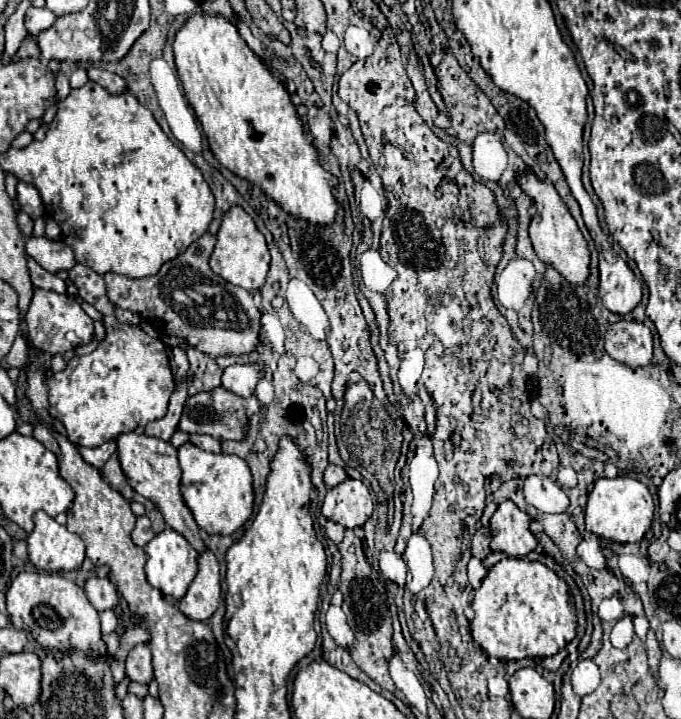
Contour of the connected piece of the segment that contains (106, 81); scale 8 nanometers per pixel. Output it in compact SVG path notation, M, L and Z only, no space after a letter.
M90 67L86 73L88 73L88 79L96 81L100 87L104 87L110 93L122 93L122 91L126 91L124 79L118 77L118 75L114 75L114 73L110 73L110 71L106 71L106 69Z

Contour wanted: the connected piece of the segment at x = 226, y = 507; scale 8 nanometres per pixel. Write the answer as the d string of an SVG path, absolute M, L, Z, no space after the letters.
M192 443L178 449L178 461L182 467L180 491L190 507L198 527L208 535L230 535L246 523L252 515L252 475L244 459L224 453L208 453Z

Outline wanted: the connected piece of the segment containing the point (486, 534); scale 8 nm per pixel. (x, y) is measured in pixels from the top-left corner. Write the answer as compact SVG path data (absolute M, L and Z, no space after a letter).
M480 527L472 537L472 555L478 557L478 559L484 559L490 553L490 541L492 541L490 529Z

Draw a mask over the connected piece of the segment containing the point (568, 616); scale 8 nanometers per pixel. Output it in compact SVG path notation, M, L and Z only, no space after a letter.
M506 557L488 569L472 601L474 641L492 657L504 661L552 657L576 637L576 609L568 583L540 561Z

